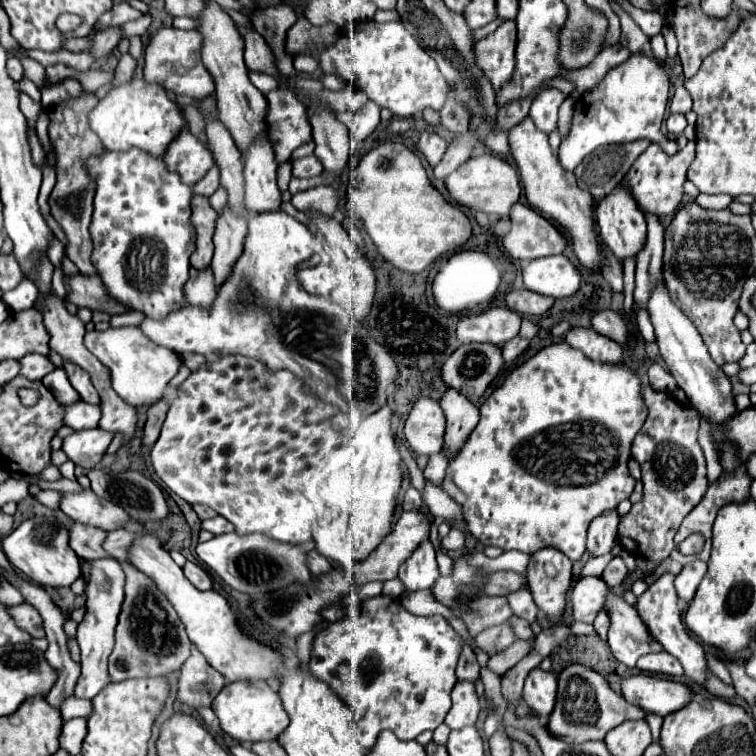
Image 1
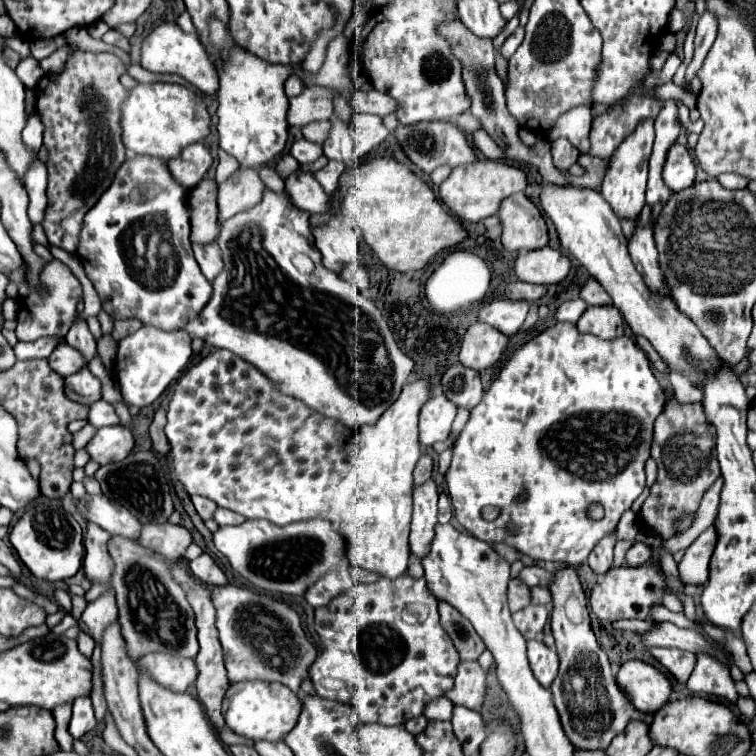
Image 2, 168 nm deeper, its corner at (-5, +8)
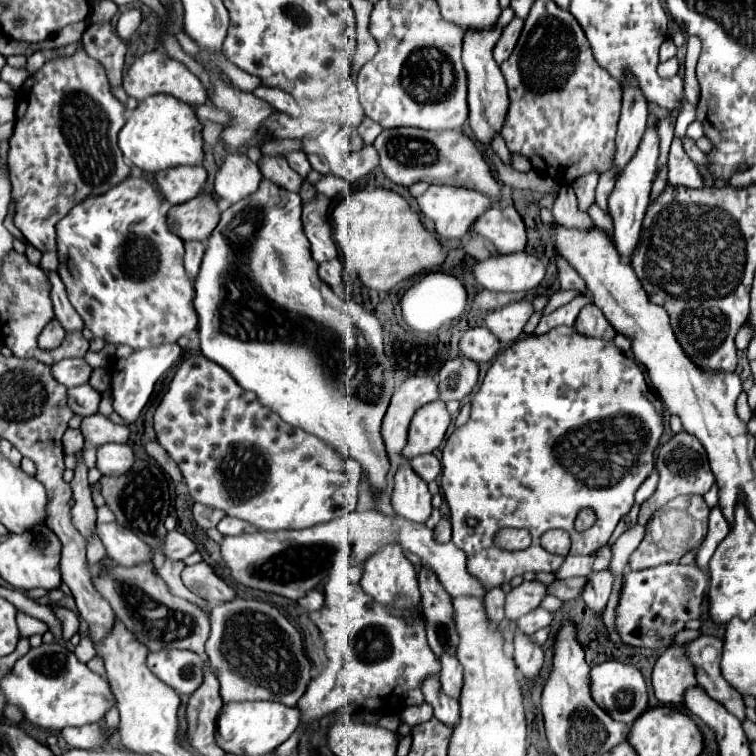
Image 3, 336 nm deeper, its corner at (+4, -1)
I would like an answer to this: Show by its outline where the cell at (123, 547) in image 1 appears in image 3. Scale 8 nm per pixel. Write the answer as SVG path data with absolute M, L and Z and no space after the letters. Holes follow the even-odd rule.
M171 531L167 533L167 539L165 539L165 555L169 555L171 559L185 559L189 555L193 555L197 551L197 543L193 543L187 535L179 533L179 531Z

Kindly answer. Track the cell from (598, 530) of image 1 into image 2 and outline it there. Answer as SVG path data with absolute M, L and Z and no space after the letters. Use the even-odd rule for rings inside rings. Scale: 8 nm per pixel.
M612 532L606 538L602 538L602 542L598 542L598 546L594 546L594 550L588 556L588 566L594 570L594 574L602 576L610 570L614 544L616 544L616 534Z

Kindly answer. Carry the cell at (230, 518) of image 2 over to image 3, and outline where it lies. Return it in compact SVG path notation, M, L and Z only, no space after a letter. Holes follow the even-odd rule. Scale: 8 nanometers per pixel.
M225 517L217 529L223 533L223 535L241 535L241 533L249 533L249 531L257 531L251 523L245 523L243 519L233 519L233 517Z

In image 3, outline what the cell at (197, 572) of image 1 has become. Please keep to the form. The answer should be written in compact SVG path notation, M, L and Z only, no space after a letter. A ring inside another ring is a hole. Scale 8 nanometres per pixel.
M209 563L189 565L183 571L183 583L189 591L209 603L223 603L235 599L235 589L223 577L219 577Z

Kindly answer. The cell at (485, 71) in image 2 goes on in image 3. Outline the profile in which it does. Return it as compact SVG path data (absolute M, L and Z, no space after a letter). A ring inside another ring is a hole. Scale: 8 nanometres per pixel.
M561 187L559 197L555 199L555 205L553 205L553 217L555 217L555 223L561 227L571 227L571 229L575 227L583 231L595 227L591 217L577 209L577 197L571 187Z

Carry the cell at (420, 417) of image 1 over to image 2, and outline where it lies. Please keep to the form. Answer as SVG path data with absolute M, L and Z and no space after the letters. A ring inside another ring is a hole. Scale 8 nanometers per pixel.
M444 394L430 396L428 402L420 410L420 444L432 446L434 442L442 442L450 434L450 426L456 416L456 406L446 400Z

